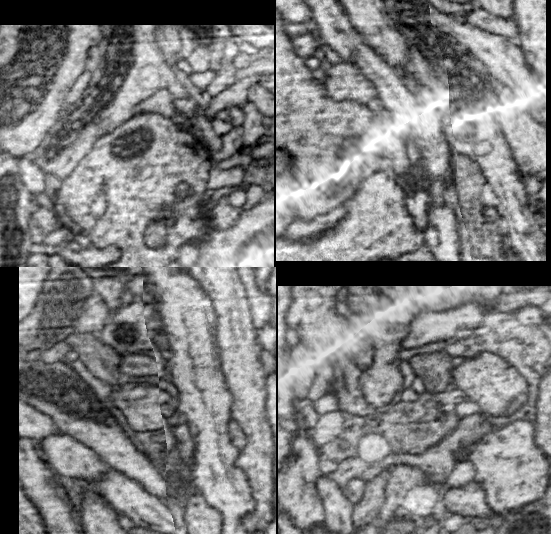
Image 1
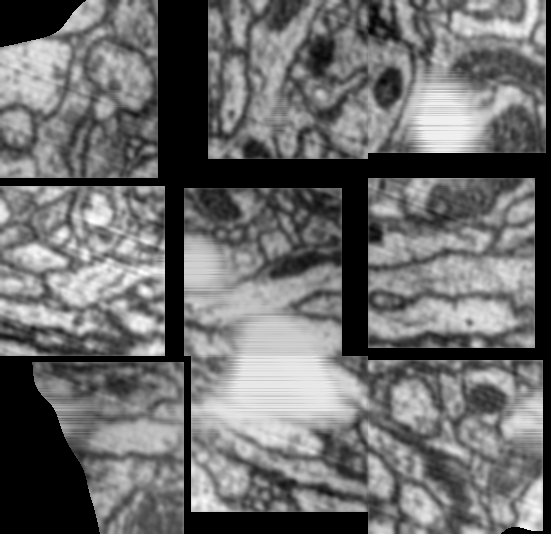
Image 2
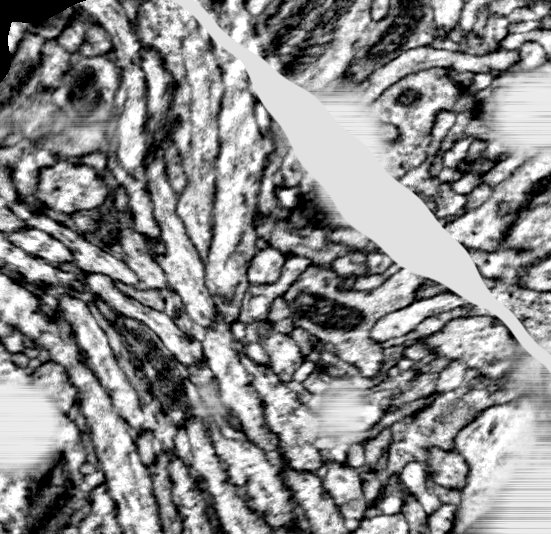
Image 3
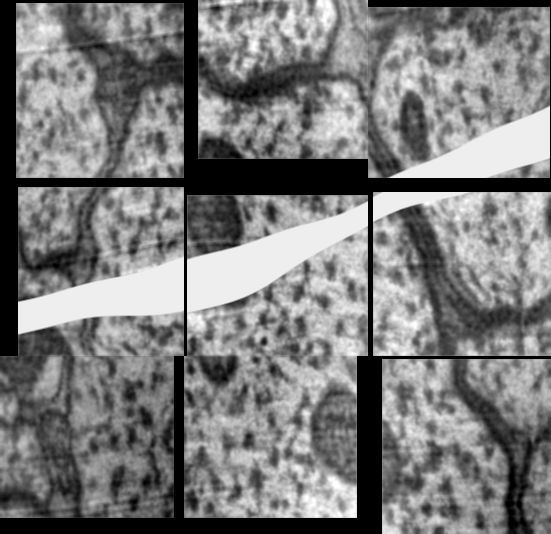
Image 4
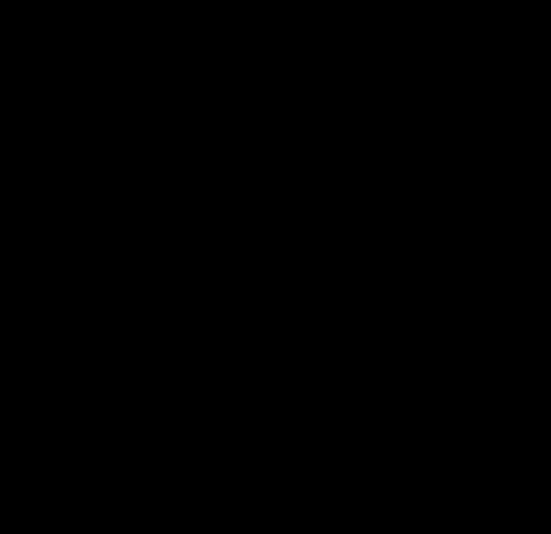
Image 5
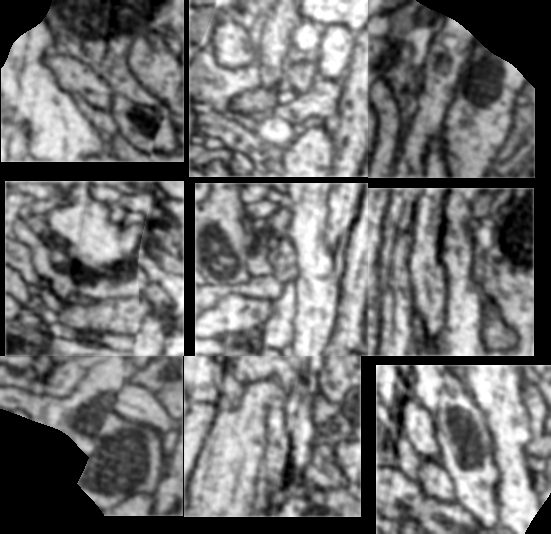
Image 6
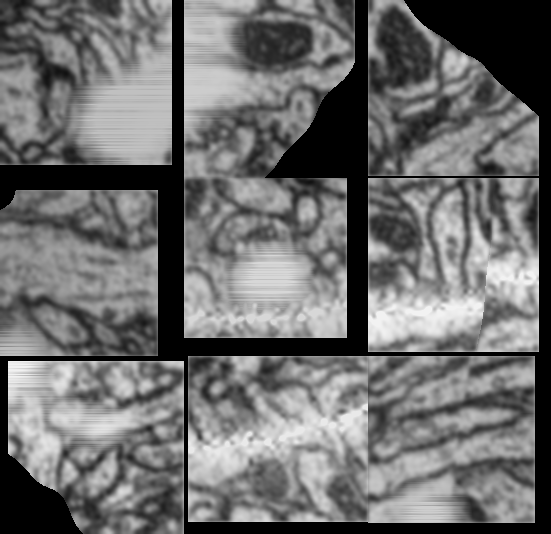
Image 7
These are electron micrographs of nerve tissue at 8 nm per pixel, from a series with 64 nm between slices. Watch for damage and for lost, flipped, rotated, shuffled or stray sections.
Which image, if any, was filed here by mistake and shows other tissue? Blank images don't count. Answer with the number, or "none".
4

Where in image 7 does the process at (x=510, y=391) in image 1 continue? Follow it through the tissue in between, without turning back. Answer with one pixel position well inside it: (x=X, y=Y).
(x=251, y=188)

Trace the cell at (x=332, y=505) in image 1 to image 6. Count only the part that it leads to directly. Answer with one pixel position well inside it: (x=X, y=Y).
(x=337, y=51)

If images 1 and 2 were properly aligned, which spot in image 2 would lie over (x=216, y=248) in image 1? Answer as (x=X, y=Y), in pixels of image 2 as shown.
(x=298, y=36)

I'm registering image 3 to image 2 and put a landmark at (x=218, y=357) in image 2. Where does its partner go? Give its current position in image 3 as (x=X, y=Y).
(x=160, y=381)

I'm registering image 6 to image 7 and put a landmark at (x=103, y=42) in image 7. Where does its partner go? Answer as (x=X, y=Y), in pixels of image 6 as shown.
(x=72, y=337)

